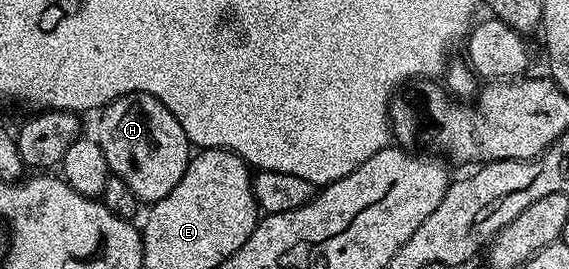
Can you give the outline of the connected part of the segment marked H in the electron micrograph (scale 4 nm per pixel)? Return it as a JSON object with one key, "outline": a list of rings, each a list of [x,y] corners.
{"outline":[[[139,91],[113,99],[101,108],[101,115],[96,138],[100,149],[104,149],[111,176],[124,181],[143,204],[152,205],[168,197],[176,189],[176,181],[184,177],[192,158],[192,144],[180,129],[180,121],[156,97]]]}

